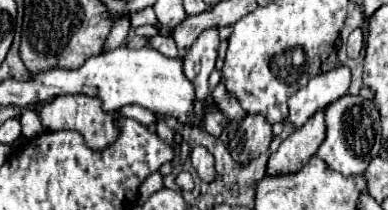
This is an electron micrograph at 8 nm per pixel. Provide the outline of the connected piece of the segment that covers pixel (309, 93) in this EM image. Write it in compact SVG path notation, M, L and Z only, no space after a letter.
M340 65L336 69L330 69L326 73L316 75L308 81L306 87L302 87L298 93L294 93L288 101L290 105L290 123L294 127L302 127L316 111L326 109L330 103L338 101L342 95L348 93L350 87L350 67Z

